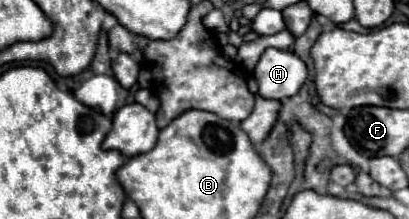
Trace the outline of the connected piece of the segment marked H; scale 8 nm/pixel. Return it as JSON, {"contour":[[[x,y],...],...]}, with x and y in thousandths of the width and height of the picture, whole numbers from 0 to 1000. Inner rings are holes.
{"contour":[[[653,224],[619,324],[648,452],[716,443],[751,361],[746,288],[716,233]]]}

